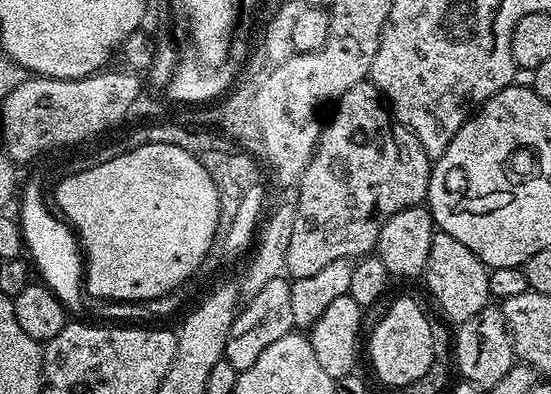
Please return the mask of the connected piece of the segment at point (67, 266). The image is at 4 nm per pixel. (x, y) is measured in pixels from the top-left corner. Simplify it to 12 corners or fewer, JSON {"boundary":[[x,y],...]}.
{"boundary":[[36,188],[18,216],[32,219],[24,243],[65,309],[82,296],[82,248],[73,229],[48,213]]}

